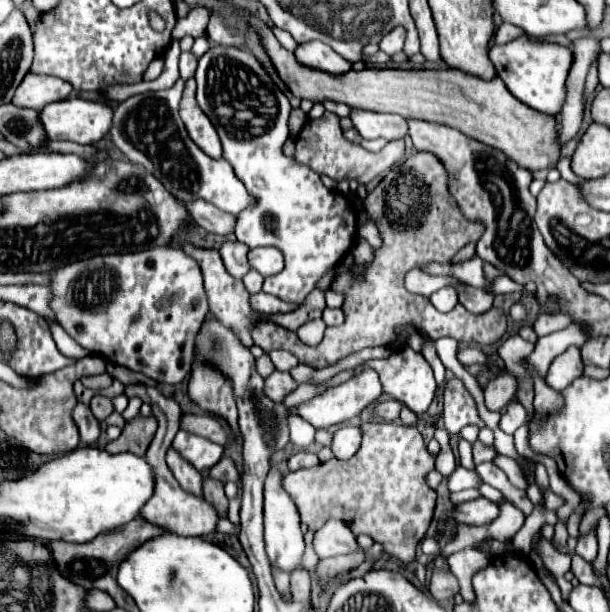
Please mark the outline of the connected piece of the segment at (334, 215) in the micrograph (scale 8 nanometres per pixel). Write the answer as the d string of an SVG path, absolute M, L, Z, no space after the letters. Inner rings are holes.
M215 46L199 58L197 64L197 104L209 116L215 126L221 144L223 158L233 166L235 176L245 184L247 192L255 198L253 206L247 206L235 226L235 238L247 246L275 246L285 256L285 268L263 282L263 292L273 294L285 302L301 304L317 282L349 252L357 238L355 210L343 194L337 194L323 186L321 178L309 168L283 154L283 144L289 138L289 112L291 104L285 94L273 84L261 64L245 50L233 46Z

